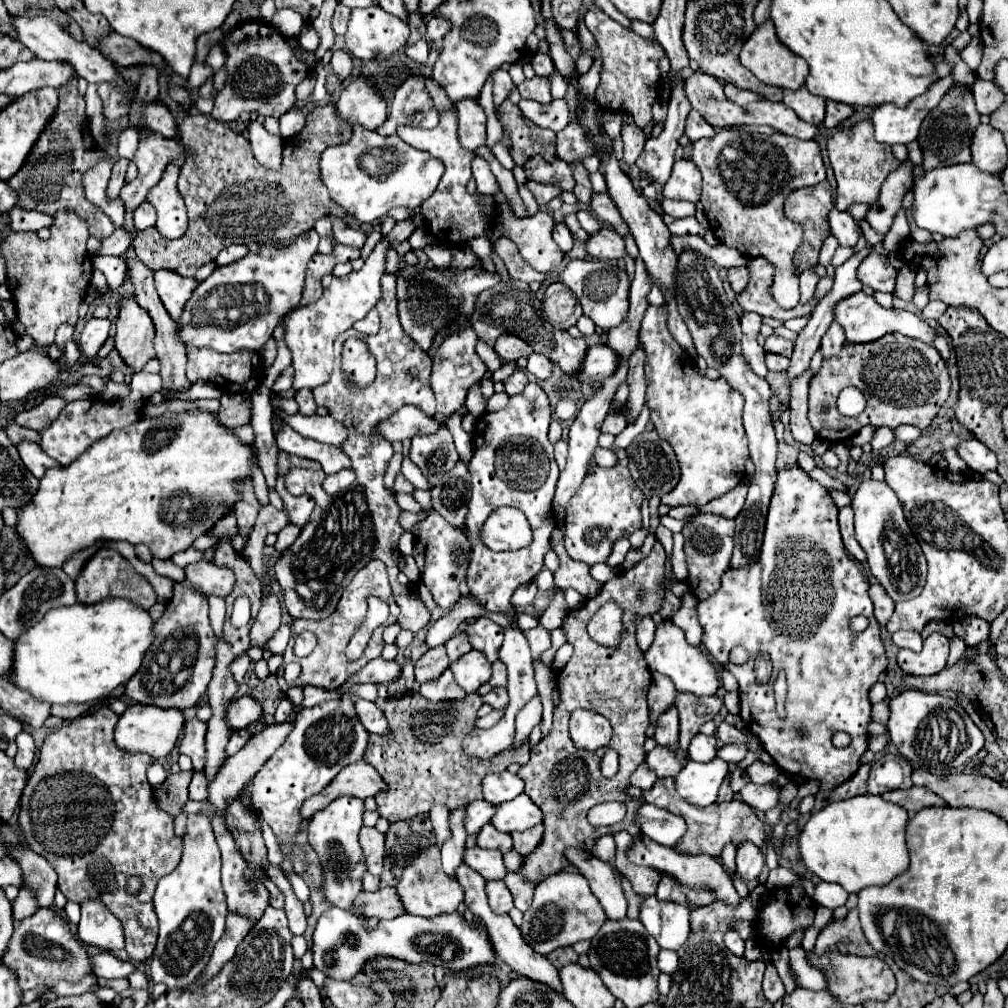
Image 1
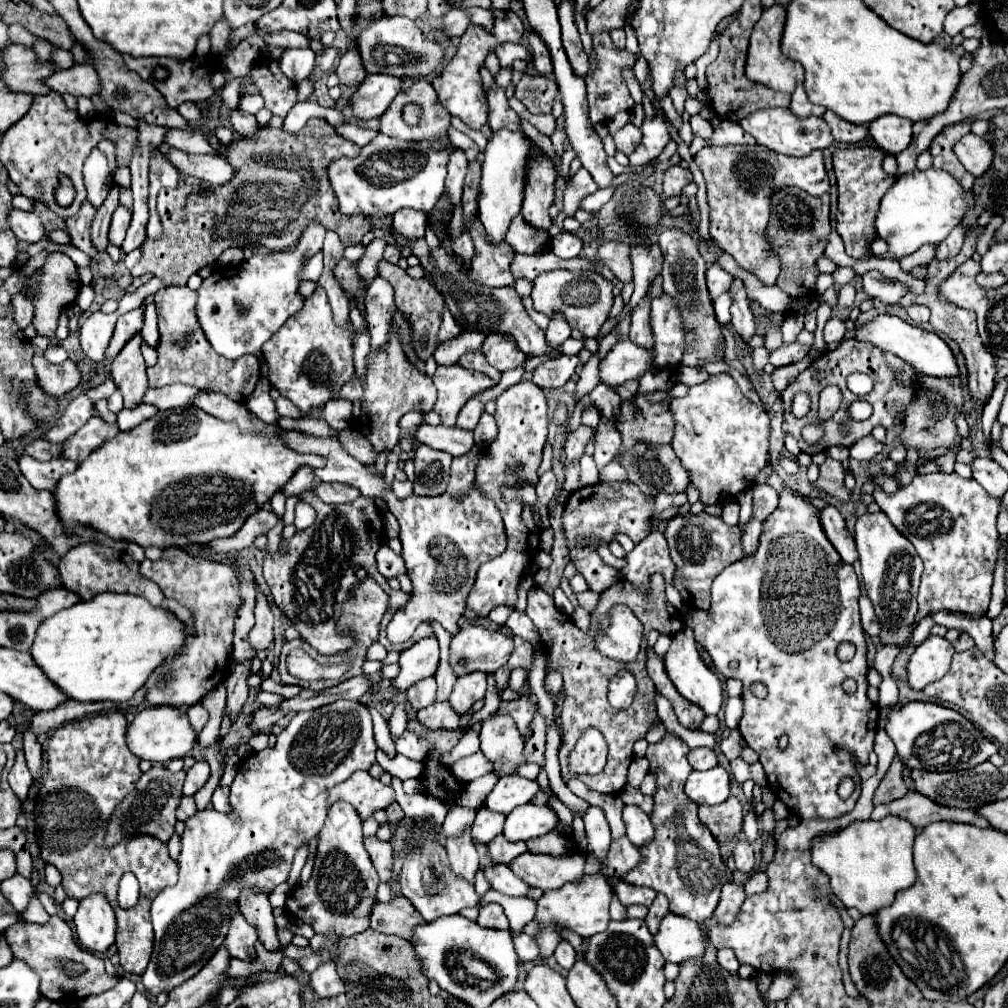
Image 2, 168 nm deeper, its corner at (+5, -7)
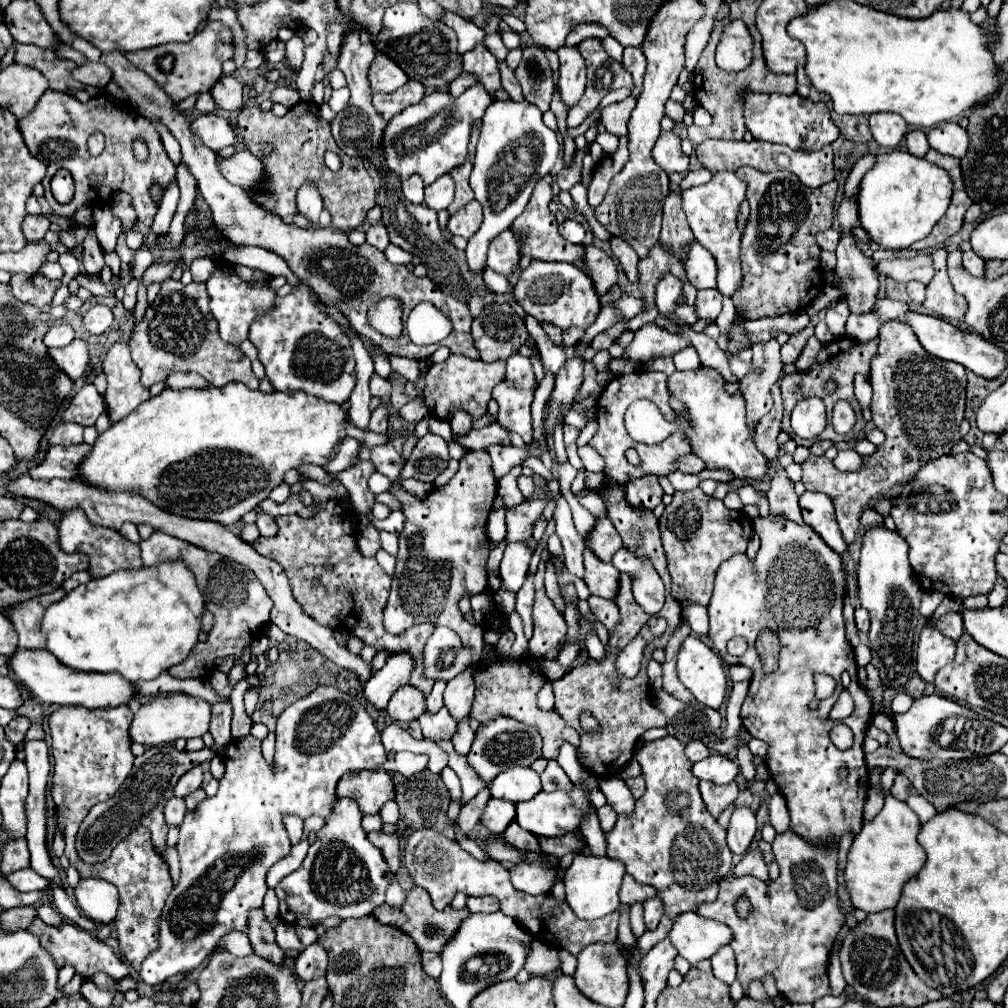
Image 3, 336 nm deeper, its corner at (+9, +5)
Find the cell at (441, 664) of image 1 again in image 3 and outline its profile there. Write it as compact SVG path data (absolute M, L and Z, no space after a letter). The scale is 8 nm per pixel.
M406 684L398 688L396 694L390 698L386 714L394 722L412 722L412 720L418 720L424 708L426 708L426 698L422 696L422 692Z

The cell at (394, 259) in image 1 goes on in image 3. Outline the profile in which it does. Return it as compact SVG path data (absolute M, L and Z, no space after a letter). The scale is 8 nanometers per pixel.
M389 244L384 251L384 254L390 262L396 265L407 265L411 262L413 257L412 253L407 251L405 252L394 244Z

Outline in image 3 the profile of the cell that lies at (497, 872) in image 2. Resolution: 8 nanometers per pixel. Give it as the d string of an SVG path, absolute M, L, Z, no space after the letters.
M520 862L510 870L510 878L516 890L526 894L546 894L554 886L556 866L550 862Z

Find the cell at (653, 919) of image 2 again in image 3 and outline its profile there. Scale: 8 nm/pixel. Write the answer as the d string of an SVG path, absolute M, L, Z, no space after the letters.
M650 898L644 902L644 920L646 920L648 930L656 930L662 914L664 914L664 908L658 898Z

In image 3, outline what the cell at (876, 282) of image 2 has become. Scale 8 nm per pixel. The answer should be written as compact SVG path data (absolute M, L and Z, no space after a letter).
M918 254L910 260L882 260L878 264L878 272L886 274L898 282L910 282L910 280L918 280L928 284L934 278L934 262L930 254Z

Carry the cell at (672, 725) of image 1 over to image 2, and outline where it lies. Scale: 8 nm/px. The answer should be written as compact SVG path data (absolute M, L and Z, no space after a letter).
M666 734L660 742L648 746L646 758L650 760L650 770L658 776L654 810L650 814L656 836L650 844L640 848L644 856L642 864L622 876L622 880L666 894L670 900L670 912L702 922L714 912L724 878L728 882L728 870L720 858L720 846L712 838L710 830L698 820L698 806L684 794L684 782L692 772L692 766L686 760L688 750L690 748L674 734Z

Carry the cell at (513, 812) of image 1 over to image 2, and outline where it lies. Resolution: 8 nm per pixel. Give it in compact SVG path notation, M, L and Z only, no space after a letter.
M526 804L522 808L514 808L514 812L506 816L502 834L512 842L530 840L552 832L556 828L556 822L558 822L558 816L552 808Z

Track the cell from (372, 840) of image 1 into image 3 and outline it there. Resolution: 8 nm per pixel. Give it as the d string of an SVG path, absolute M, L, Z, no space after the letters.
M380 830L380 832L370 832L368 840L376 848L380 848L380 852L386 858L390 870L398 872L398 868L400 868L400 840L398 840L398 836L396 834L384 834Z

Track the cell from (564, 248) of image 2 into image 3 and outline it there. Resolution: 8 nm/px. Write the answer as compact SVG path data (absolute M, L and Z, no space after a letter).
M566 220L564 224L560 224L560 234L572 244L582 244L584 226L580 222L576 222L576 220Z

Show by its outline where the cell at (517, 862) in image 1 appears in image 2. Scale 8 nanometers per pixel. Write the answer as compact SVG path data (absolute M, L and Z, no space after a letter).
M572 852L570 856L546 856L546 854L530 854L514 858L510 870L526 880L528 886L538 886L542 890L554 890L568 882L580 882L584 878L586 854Z

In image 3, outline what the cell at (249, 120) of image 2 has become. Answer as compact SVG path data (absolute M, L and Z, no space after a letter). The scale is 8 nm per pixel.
M222 76L218 84L214 84L210 94L218 102L218 106L228 112L242 108L242 84L234 76Z

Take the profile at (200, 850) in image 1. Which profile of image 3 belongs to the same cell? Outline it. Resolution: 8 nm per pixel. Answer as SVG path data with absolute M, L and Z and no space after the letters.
M318 686L304 698L288 706L286 714L278 718L276 726L276 770L270 770L262 758L260 742L248 734L234 740L226 750L226 774L220 780L216 796L206 798L194 812L188 812L184 826L180 826L180 840L176 850L180 854L180 882L170 892L160 918L160 948L154 950L140 968L140 978L150 986L160 986L166 978L184 970L198 968L212 952L222 934L238 930L248 932L248 912L262 906L268 890L266 872L272 864L290 852L290 840L282 824L284 814L296 814L302 820L308 816L328 816L336 800L338 780L352 768L372 770L386 760L380 732L364 706L354 696L332 686Z

